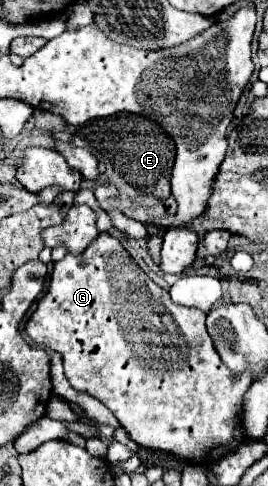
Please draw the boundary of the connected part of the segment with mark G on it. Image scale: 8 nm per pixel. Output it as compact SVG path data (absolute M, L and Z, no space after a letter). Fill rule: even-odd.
M99 233L81 255L65 255L55 263L49 291L25 323L25 333L35 343L57 351L63 357L65 375L71 387L99 399L141 447L161 449L201 465L219 459L235 449L245 437L241 427L241 405L243 395L251 387L251 377L249 373L235 375L217 357L205 329L203 311L173 303L167 295L169 291L161 289L153 279L149 279L153 297L145 297L141 285L133 285L133 281L113 281L113 269L131 269L135 265L135 259L123 249L117 237ZM157 301L165 301L169 317L165 317L165 309L157 309Z

